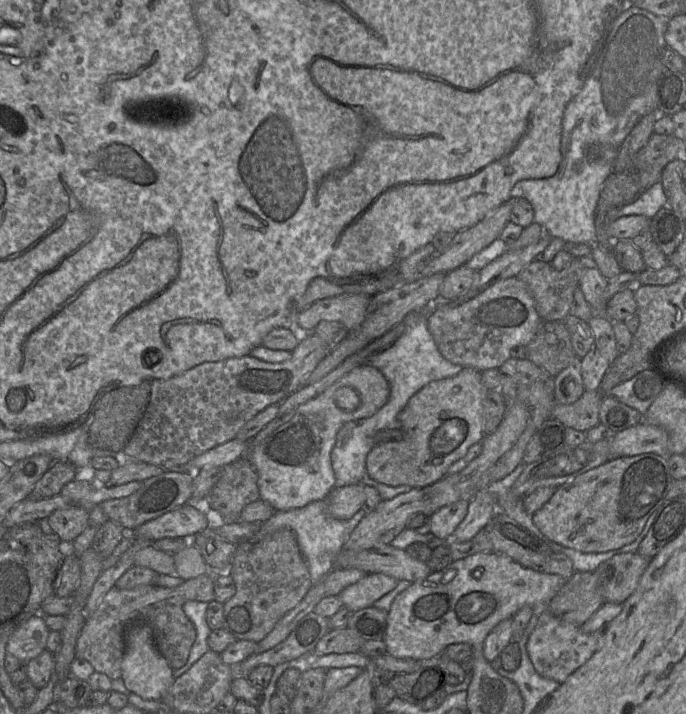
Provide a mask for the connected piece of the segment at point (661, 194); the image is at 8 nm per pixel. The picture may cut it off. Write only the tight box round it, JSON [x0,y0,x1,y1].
[608,180,668,222]

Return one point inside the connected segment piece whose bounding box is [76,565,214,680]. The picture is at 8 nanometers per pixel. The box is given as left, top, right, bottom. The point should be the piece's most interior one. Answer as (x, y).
(137, 599)

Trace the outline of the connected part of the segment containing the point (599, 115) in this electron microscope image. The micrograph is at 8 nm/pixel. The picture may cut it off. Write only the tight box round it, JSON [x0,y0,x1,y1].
[515,5,670,244]

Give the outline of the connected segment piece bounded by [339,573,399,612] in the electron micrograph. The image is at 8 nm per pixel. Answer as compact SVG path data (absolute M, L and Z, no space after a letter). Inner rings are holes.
M367 574L356 583L346 587L339 597L343 606L356 612L372 606L375 601L393 590L398 582L385 574Z

